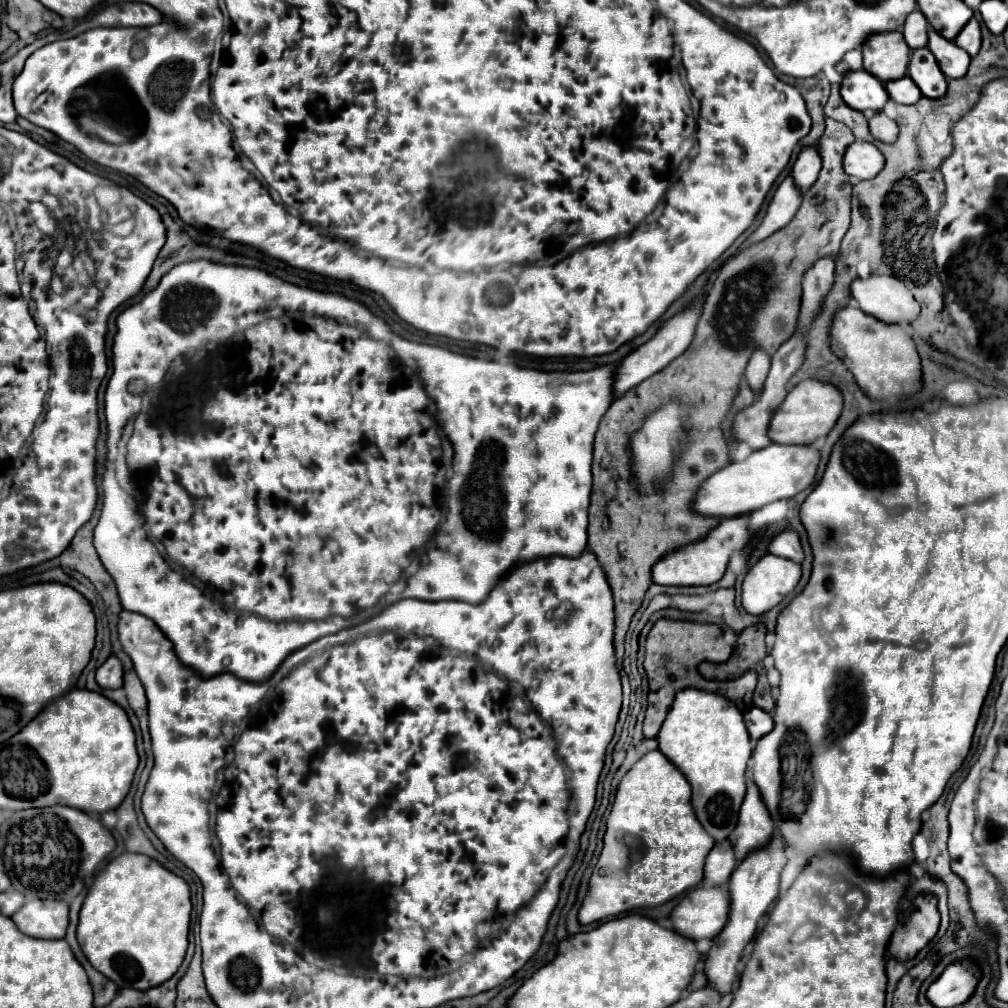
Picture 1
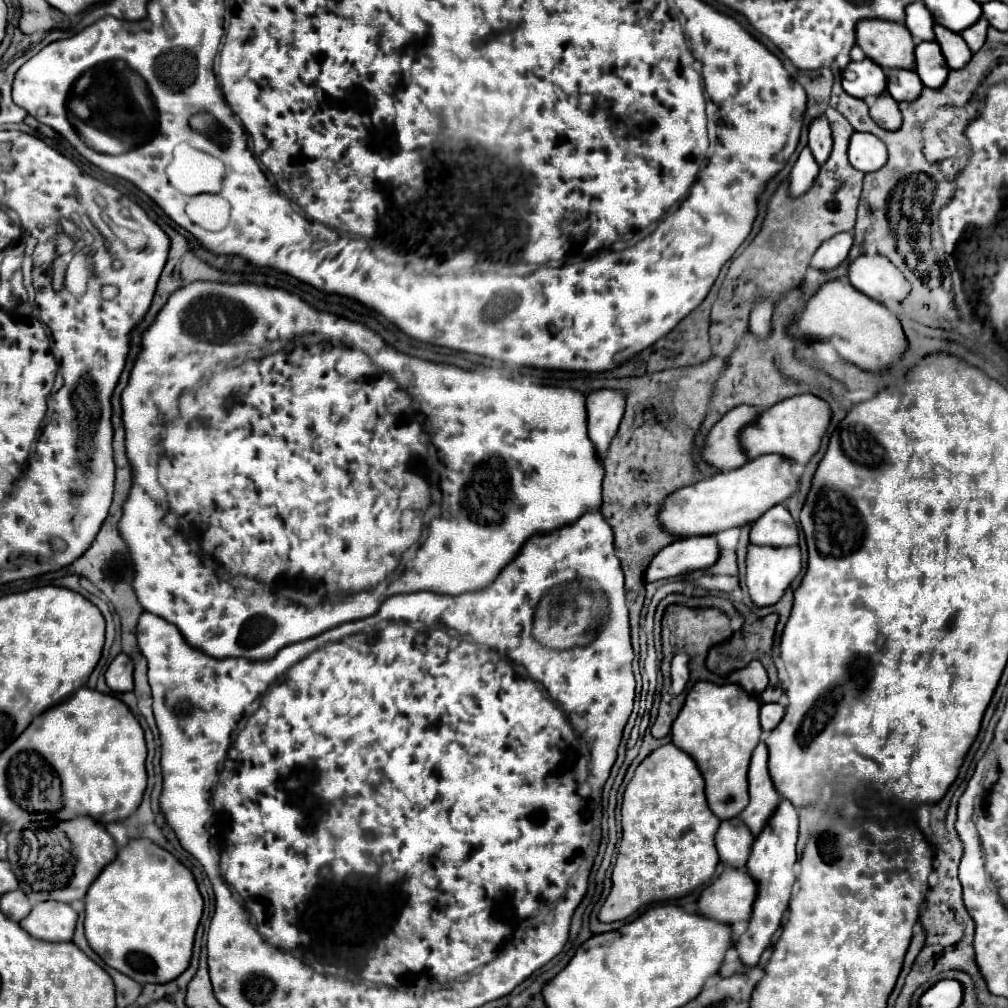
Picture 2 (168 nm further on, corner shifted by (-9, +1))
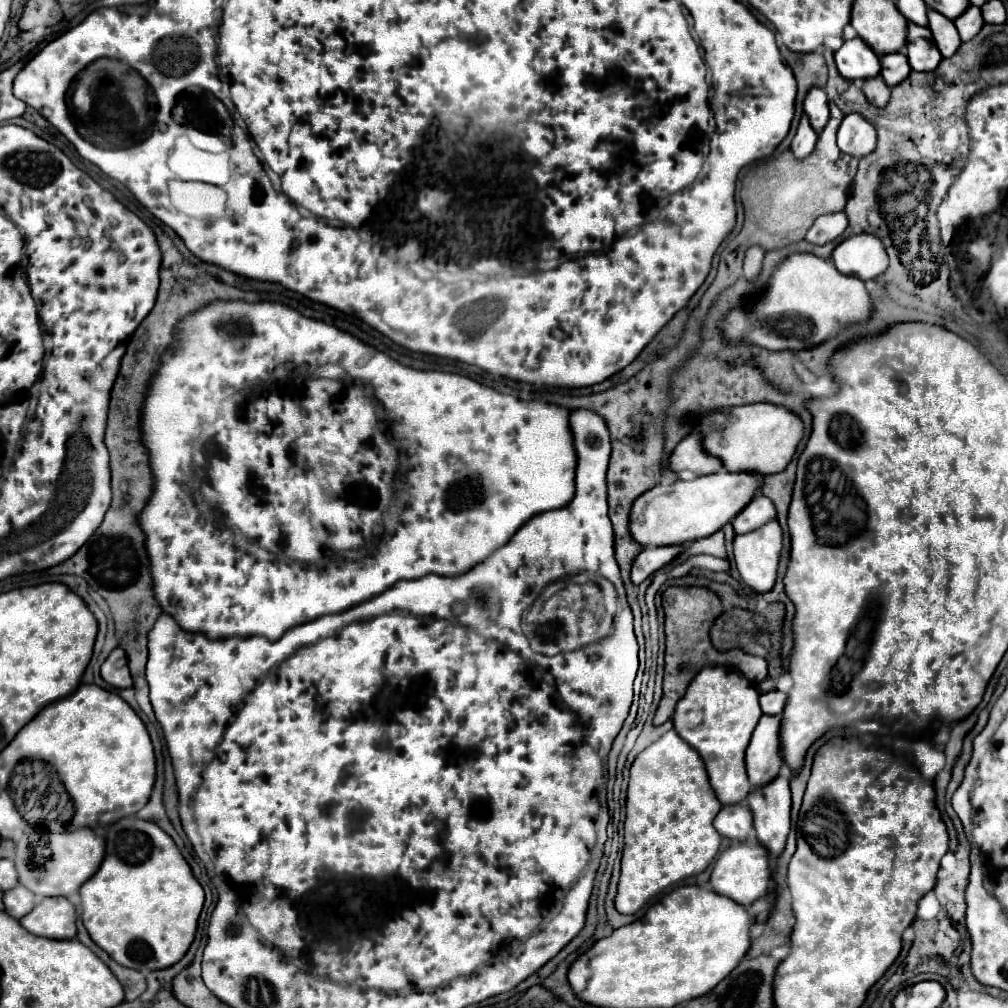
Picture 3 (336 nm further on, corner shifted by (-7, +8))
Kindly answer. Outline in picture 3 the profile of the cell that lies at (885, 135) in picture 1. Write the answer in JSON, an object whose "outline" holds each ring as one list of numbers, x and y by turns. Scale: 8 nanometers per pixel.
{"outline":[[881,76,865,78,863,80,863,92,865,92,867,100,879,108,883,108,891,96,891,88,885,84,885,80]]}

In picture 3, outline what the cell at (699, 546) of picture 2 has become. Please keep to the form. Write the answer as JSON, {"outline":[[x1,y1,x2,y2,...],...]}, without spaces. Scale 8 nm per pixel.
{"outline":[[659,546,659,548,643,548,633,562,631,580,639,586,645,578,649,578,655,570,669,564,683,548,681,546]]}

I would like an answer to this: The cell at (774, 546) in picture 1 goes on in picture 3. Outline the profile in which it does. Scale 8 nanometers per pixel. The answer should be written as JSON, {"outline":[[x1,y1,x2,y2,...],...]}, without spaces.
{"outline":[[755,496,735,518,733,518,733,530,735,534,745,534,751,532,755,528,759,528,759,524,763,524,765,520,775,518,775,506,769,498,765,496]]}

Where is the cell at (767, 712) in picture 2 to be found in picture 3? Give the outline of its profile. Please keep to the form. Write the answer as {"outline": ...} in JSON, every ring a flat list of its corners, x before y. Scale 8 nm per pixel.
{"outline":[[773,690,773,692,767,692,767,694,761,694,761,710,763,714,781,714,783,708,785,708,785,702,787,702,787,696,779,690]]}

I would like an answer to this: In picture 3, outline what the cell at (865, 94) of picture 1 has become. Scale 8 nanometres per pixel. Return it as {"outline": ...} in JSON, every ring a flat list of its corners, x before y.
{"outline":[[861,38,843,42,843,46,835,52,835,64,837,70,849,80,865,80,879,74,879,58]]}

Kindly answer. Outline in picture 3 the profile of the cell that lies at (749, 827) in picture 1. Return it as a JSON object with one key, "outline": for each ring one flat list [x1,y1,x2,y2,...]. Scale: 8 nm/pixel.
{"outline":[[761,716,753,738,747,746,747,774,751,786,763,786,771,782,783,768,781,758,781,716]]}

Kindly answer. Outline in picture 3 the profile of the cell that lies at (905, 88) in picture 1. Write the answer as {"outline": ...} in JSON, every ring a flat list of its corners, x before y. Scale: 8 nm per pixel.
{"outline":[[893,52,881,58,881,76,889,86,895,86,903,82,911,72,911,66,907,64,907,56,901,52]]}

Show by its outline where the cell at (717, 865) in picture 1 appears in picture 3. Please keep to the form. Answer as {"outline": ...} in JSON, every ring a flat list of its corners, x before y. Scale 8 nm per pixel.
{"outline":[[743,802,723,806,721,812,715,816,713,826,717,828,717,832,721,836,727,836,733,842,749,840,755,832,753,814,751,814,749,806,745,806]]}

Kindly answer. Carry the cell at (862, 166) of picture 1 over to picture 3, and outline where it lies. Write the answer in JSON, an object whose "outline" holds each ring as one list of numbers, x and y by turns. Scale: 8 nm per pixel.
{"outline":[[847,114,837,130,837,146,849,156,867,156,875,150,875,128,861,114]]}

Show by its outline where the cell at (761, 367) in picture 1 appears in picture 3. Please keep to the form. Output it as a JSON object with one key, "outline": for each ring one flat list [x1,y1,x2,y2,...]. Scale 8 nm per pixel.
{"outline":[[751,246,751,248,745,252,745,260,743,260,743,272,745,272,745,278,747,278,747,280,755,278,755,276,761,272,763,254,765,254,765,250,763,250,761,246]]}

